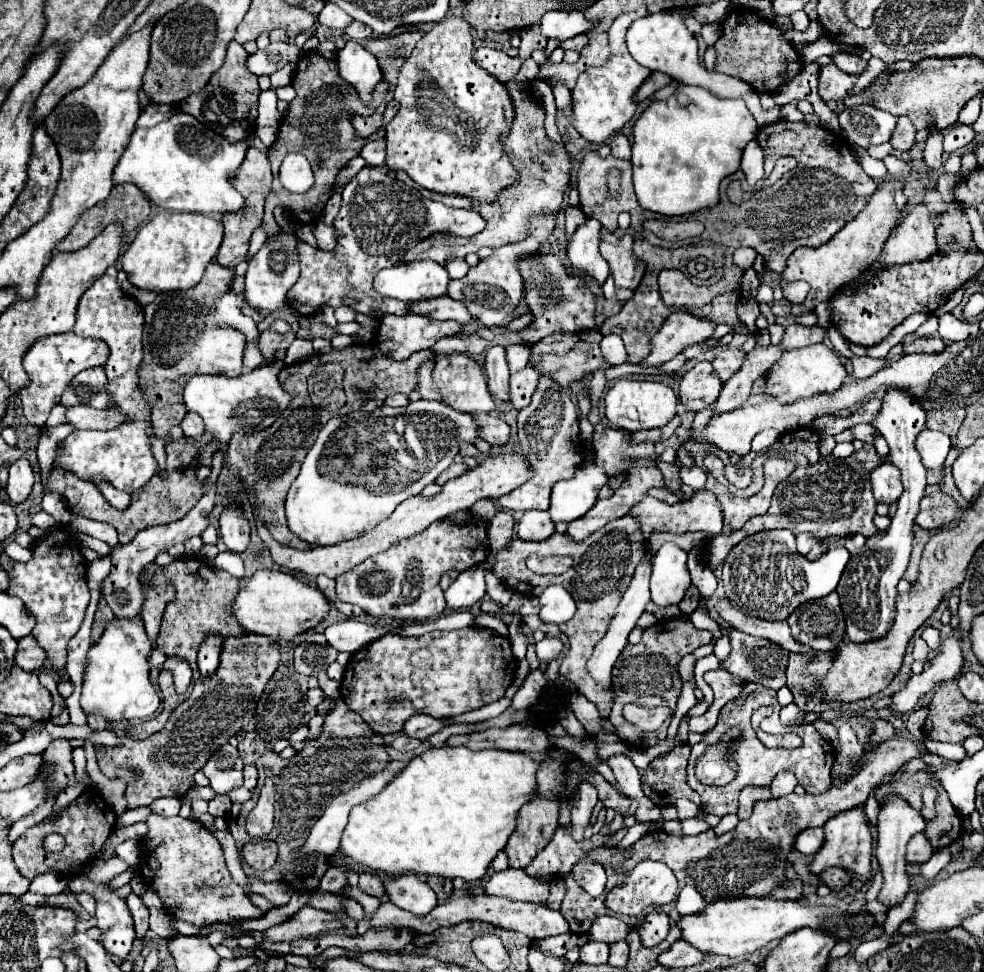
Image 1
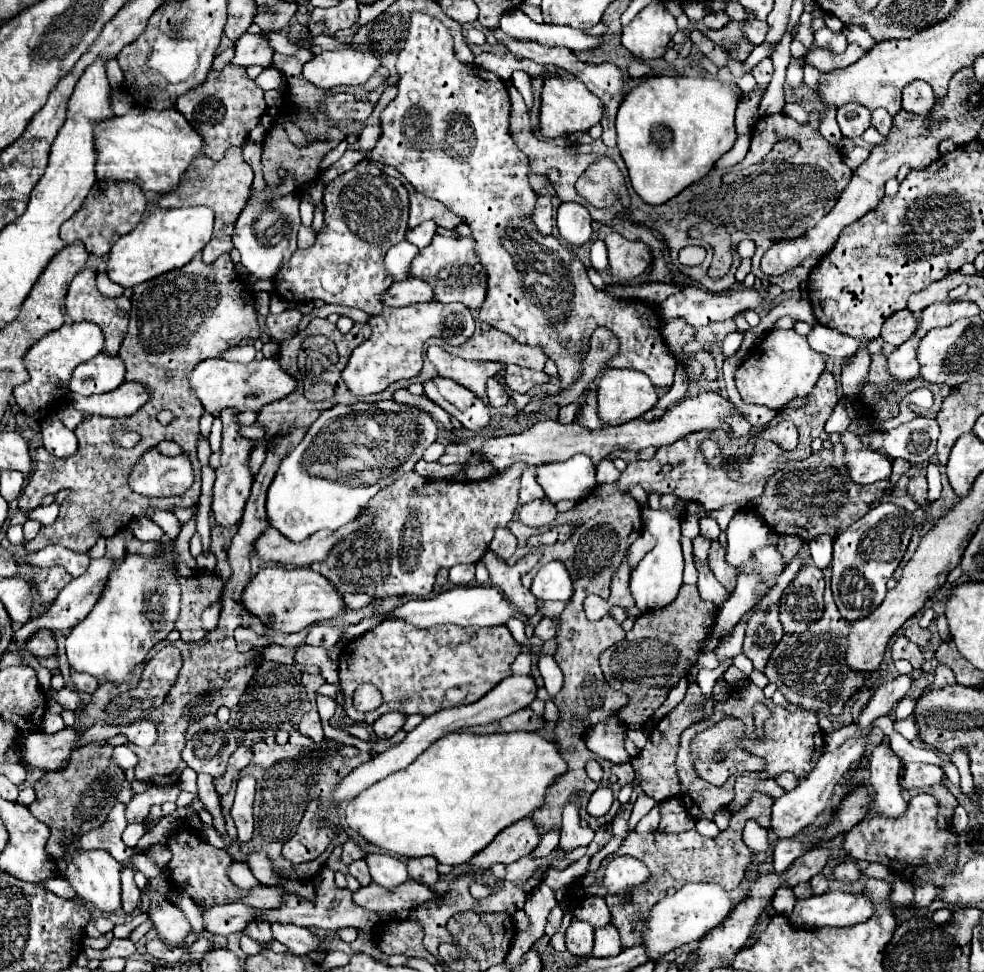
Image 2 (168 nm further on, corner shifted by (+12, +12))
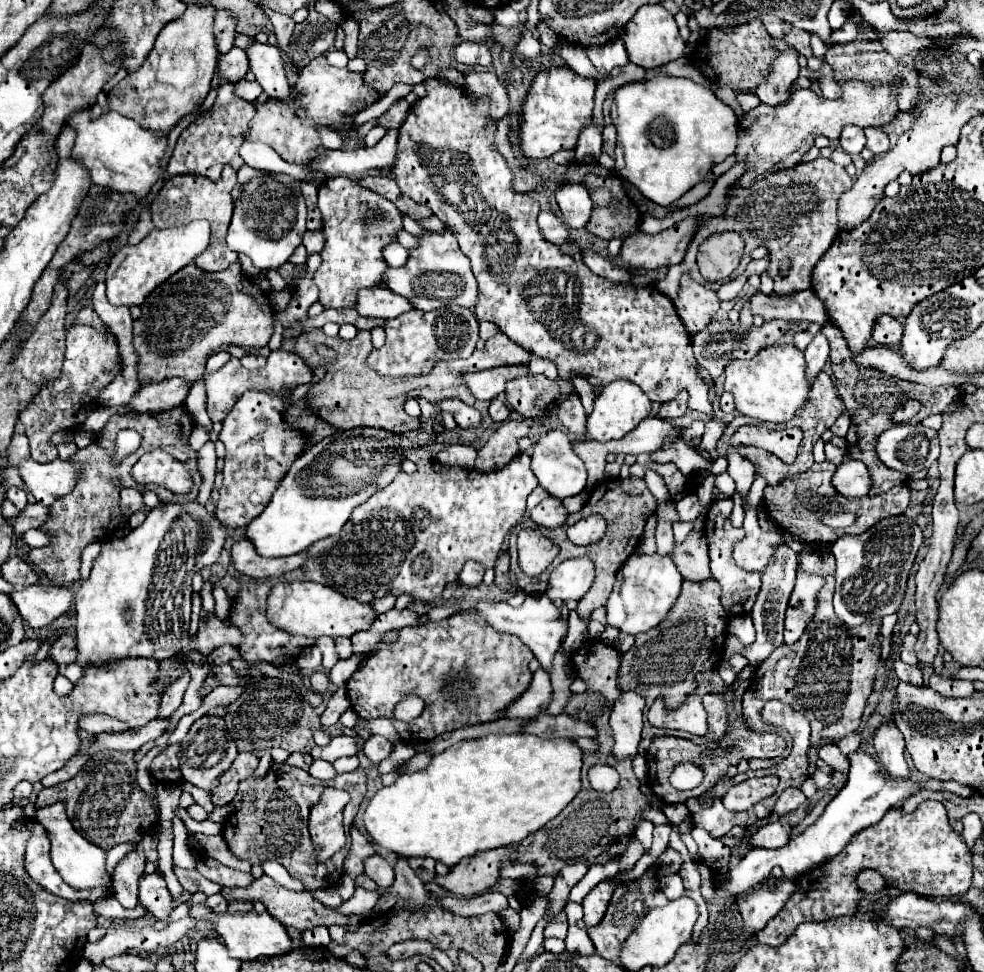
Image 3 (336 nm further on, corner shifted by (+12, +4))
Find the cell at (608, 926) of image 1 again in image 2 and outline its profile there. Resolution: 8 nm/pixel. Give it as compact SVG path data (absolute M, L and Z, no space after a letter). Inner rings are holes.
M584 896L574 912L576 920L584 920L594 928L602 928L610 922L610 910L602 896Z

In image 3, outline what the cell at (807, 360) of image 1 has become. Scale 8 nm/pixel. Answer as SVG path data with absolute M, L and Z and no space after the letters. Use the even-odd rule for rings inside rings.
M774 344L764 350L760 350L750 360L736 360L726 366L726 392L734 396L736 410L744 416L762 420L762 422L788 422L796 410L800 410L808 394L812 390L812 384L806 376L806 362L804 354L794 344Z

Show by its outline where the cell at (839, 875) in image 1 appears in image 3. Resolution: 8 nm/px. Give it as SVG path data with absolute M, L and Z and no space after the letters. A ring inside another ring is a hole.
M862 870L856 880L858 880L858 888L866 894L874 894L886 886L884 878L880 874L876 874L874 870Z

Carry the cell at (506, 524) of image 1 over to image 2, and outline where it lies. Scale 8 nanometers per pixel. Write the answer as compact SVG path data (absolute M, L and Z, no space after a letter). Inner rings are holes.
M496 528L494 540L492 540L492 544L490 544L490 550L492 550L498 558L508 560L508 558L514 554L514 550L516 550L516 536L514 536L510 530L506 530L506 528Z

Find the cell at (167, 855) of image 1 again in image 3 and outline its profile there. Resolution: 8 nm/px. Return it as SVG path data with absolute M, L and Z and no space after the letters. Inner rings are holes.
M262 876L262 878L254 880L254 884L248 886L248 888L240 888L240 890L236 890L236 888L222 888L220 894L228 902L232 902L232 900L244 900L244 902L256 902L256 900L260 900L266 906L266 912L272 918L276 918L280 924L284 924L288 928L296 928L300 932L312 930L316 926L330 926L330 924L346 926L346 922L348 922L348 916L342 916L336 910L326 908L324 904L320 904L318 900L314 900L308 892L292 892L292 890L286 890L280 884L276 884L272 878L268 878L268 876Z

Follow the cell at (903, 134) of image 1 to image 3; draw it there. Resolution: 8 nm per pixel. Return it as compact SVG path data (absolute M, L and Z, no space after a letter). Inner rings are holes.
M868 126L868 128L864 128L864 134L866 134L866 140L868 140L866 148L870 148L874 154L882 154L882 152L886 152L890 148L888 136L880 128Z

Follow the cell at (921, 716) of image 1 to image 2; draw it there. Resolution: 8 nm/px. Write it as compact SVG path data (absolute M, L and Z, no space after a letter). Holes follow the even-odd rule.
M938 664L938 668L934 670L934 684L930 684L928 688L930 690L934 690L934 688L942 688L942 686L946 686L946 684L952 684L952 682L956 682L956 678L954 678L954 672L948 668L948 666L944 666L944 664Z

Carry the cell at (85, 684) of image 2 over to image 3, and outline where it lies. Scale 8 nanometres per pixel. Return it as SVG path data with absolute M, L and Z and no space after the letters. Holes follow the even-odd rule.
M72 662L72 664L62 664L62 666L58 666L58 670L60 670L60 674L66 676L72 684L80 682L80 678L82 678L82 674L84 674L84 668L82 668L80 664L76 664L76 662Z

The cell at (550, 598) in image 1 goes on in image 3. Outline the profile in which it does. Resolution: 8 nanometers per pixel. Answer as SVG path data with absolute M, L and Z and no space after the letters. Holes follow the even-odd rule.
M576 558L558 564L548 578L546 596L550 600L580 600L594 580L594 564L590 558Z

